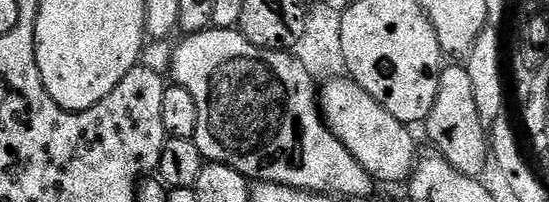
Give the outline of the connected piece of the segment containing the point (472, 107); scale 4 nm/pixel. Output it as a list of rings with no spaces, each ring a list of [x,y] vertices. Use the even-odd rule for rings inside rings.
[[[443,65],[440,88],[436,92],[436,104],[432,104],[432,112],[426,117],[424,129],[426,129],[427,136],[430,137],[431,144],[434,145],[431,147],[441,154],[444,160],[448,160],[448,164],[452,164],[452,168],[456,168],[456,172],[464,172],[464,176],[469,178],[481,179],[491,161],[492,147],[488,141],[488,132],[482,127],[480,112],[476,112],[476,99],[472,93],[472,79],[468,77],[465,65]]]

